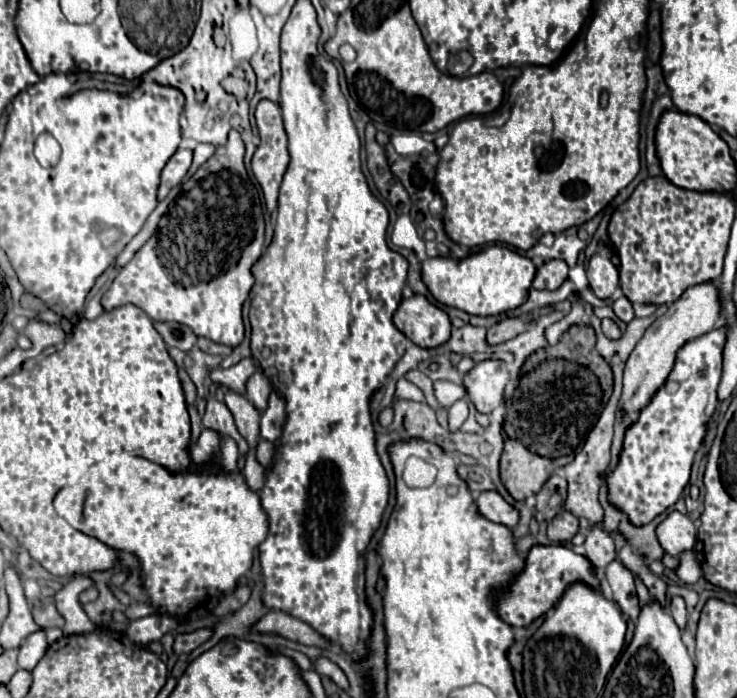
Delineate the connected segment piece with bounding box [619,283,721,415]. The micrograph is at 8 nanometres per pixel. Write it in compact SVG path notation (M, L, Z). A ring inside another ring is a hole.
M701 283L689 287L675 303L669 305L667 313L661 315L643 335L643 339L637 343L633 353L627 359L625 373L623 373L623 395L621 395L621 413L641 413L645 405L653 399L653 393L665 385L675 359L677 359L677 349L681 345L713 331L717 327L717 321L721 317L721 305L717 297L717 287L713 283Z

